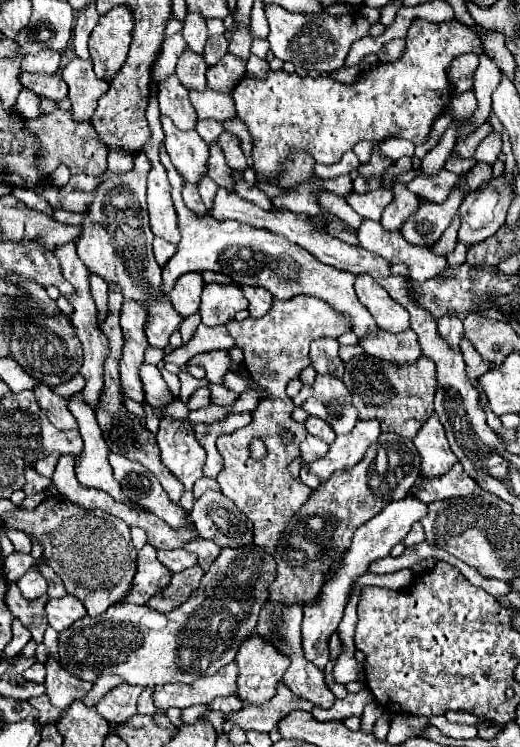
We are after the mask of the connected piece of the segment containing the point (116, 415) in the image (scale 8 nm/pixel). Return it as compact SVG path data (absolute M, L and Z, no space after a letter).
M109 288L109 314L107 314L107 320L101 324L101 330L105 332L105 336L109 338L109 356L105 360L105 392L101 394L101 400L99 400L99 406L97 406L97 422L99 422L99 428L103 432L103 438L109 446L111 452L115 454L121 454L129 460L135 460L139 464L143 464L145 468L149 468L157 480L161 482L161 486L165 488L165 492L169 494L169 498L173 502L179 502L181 494L185 492L183 484L163 466L161 462L161 456L159 456L159 446L157 446L157 438L153 432L149 432L145 428L145 422L141 418L135 418L131 412L127 412L125 404L123 404L123 390L121 390L121 380L119 380L119 360L121 360L121 352L123 352L123 344L125 344L125 338L123 338L123 332L121 332L121 326L119 326L119 314L121 314L121 304L123 304L123 298L121 298L121 292L119 288Z

